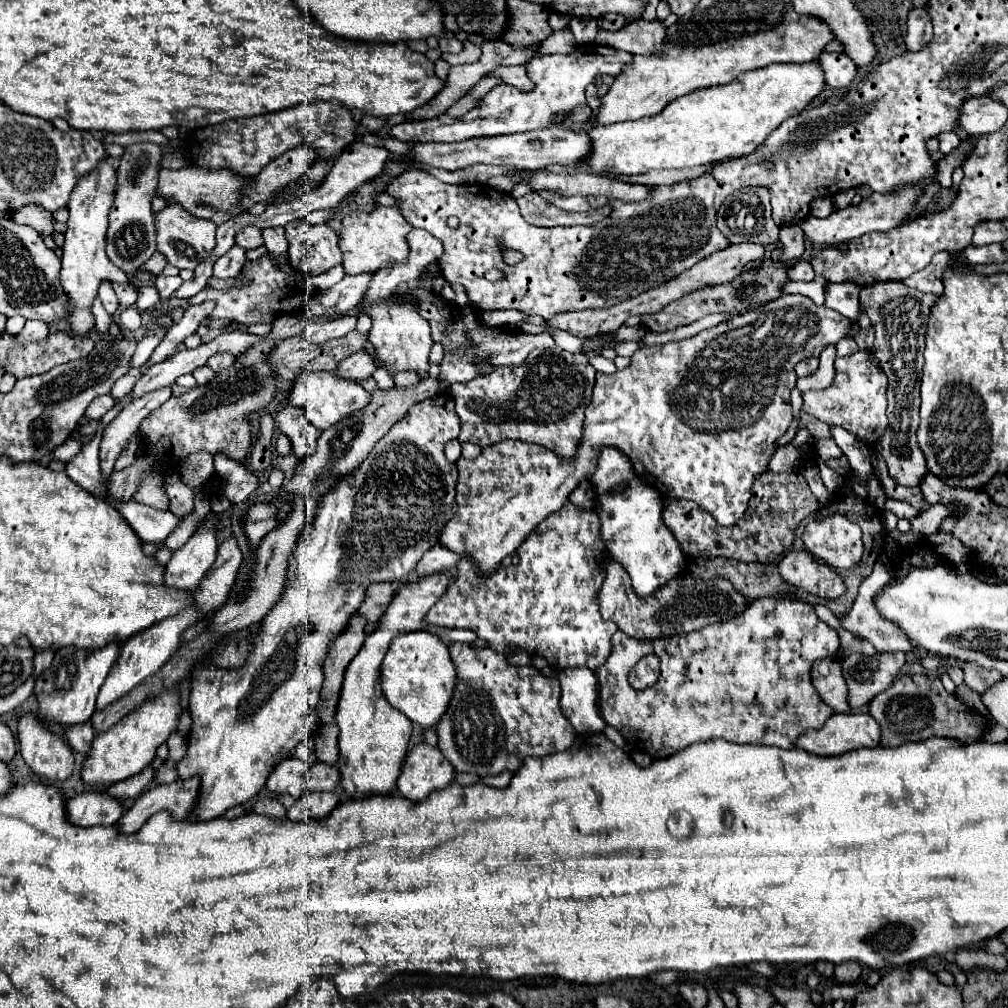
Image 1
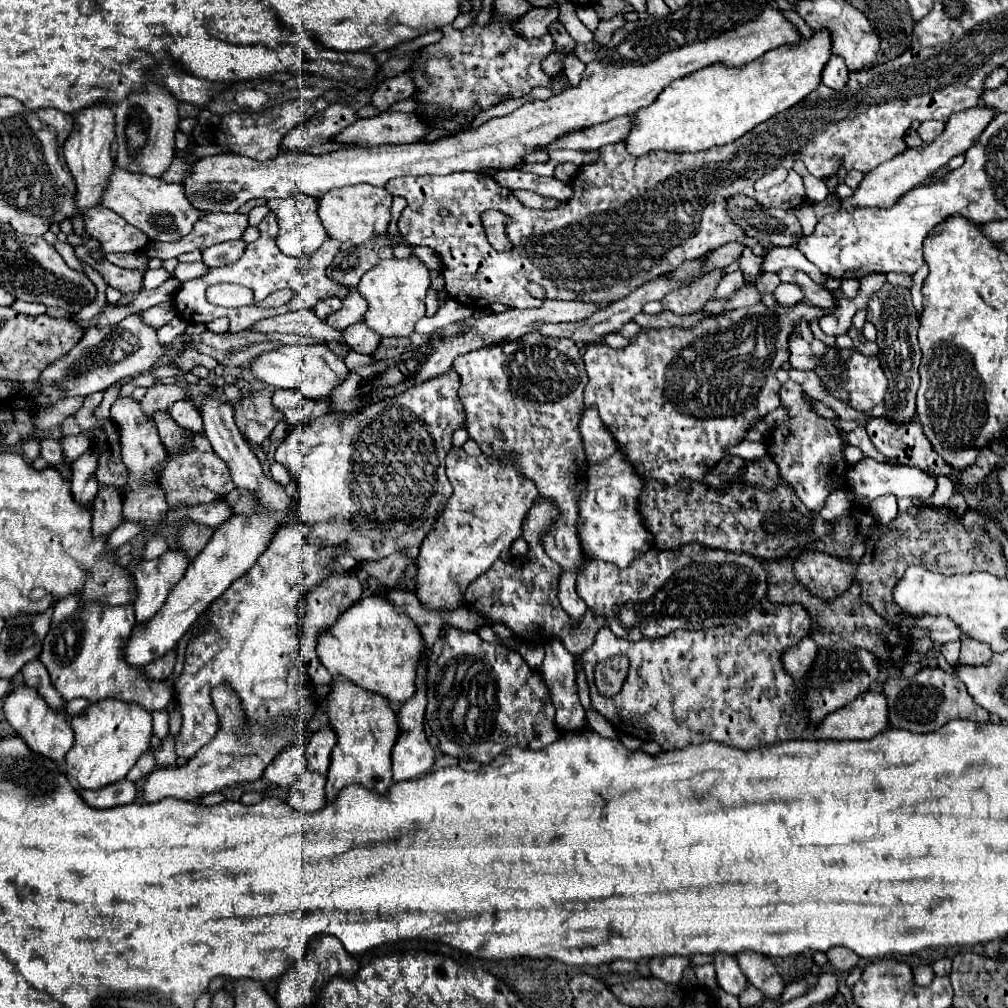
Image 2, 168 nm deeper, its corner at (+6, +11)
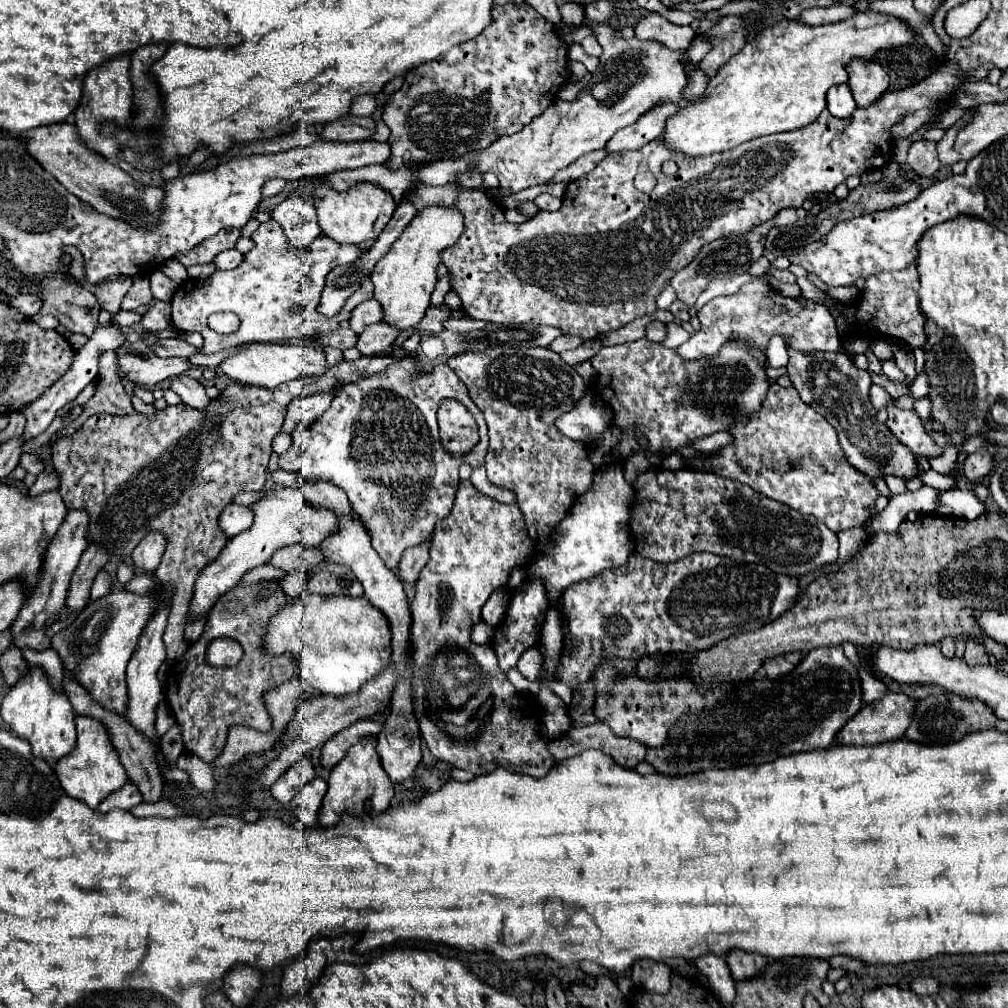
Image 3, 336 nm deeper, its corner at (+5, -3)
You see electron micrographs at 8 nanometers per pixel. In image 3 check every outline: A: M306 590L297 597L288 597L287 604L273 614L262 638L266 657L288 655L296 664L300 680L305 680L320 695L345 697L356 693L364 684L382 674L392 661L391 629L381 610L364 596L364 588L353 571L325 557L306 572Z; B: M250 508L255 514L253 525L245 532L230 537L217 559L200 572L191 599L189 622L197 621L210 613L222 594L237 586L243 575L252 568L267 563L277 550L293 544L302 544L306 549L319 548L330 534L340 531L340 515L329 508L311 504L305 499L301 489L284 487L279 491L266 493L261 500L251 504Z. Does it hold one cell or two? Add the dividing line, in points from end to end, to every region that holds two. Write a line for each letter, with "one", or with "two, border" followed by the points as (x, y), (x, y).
A: two, border (306, 590), (319, 594), (363, 596)
B: one

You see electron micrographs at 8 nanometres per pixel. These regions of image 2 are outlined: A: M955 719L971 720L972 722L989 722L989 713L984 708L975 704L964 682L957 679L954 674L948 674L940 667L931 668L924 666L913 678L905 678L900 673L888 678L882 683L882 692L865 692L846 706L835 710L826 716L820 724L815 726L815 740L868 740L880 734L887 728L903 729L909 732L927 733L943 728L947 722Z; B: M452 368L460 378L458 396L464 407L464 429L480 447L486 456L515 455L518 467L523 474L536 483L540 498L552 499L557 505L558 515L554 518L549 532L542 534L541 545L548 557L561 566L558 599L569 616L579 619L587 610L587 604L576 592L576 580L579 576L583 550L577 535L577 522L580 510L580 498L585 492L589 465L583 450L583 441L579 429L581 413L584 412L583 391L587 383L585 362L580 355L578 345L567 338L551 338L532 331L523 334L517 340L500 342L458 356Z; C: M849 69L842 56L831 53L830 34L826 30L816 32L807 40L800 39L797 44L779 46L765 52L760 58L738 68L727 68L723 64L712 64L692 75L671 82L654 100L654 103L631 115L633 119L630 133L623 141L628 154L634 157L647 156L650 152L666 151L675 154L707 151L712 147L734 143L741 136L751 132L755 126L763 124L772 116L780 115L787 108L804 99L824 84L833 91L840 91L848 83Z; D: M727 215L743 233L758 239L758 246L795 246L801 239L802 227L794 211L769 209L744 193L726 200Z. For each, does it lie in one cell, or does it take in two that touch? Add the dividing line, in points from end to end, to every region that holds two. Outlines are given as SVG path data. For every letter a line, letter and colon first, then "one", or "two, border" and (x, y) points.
A: two, border (881, 692), (886, 703), (888, 727)
B: one
C: two, border (831, 53), (822, 68), (820, 74), (821, 82)
D: one

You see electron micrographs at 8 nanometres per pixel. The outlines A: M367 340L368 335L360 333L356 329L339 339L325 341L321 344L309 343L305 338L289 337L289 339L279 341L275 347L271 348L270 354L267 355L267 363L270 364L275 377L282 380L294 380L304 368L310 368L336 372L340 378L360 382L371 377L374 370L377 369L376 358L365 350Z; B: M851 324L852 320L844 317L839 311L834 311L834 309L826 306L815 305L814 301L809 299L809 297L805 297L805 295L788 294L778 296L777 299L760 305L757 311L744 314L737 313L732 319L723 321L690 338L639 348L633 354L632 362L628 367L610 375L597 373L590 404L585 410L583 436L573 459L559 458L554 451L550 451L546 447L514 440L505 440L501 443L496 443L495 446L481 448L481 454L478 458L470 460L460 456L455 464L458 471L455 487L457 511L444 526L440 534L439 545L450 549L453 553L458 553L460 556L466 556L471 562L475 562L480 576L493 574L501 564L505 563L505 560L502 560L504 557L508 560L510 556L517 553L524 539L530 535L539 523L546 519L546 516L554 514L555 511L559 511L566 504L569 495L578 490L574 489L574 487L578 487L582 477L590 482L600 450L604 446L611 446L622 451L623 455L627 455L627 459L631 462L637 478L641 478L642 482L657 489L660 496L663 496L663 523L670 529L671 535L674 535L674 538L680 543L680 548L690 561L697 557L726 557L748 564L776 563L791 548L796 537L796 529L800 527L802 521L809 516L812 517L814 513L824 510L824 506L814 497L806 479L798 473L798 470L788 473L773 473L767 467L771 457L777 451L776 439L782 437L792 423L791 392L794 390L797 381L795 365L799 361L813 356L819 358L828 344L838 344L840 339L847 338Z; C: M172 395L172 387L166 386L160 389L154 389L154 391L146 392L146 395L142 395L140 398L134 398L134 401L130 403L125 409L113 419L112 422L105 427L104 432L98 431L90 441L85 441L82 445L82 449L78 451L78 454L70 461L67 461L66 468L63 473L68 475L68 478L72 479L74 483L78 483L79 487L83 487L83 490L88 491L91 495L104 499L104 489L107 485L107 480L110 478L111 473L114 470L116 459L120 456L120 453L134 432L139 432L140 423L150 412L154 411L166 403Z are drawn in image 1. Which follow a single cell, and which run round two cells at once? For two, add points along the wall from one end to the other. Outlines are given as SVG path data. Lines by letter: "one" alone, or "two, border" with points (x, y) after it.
A: two, border (364, 350), (360, 349), (348, 355), (336, 367), (335, 371)
B: two, border (767, 470), (753, 481), (743, 514), (729, 526), (720, 524), (689, 499), (664, 499)
C: two, border (102, 433), (98, 446), (98, 470), (101, 478), (105, 481)

